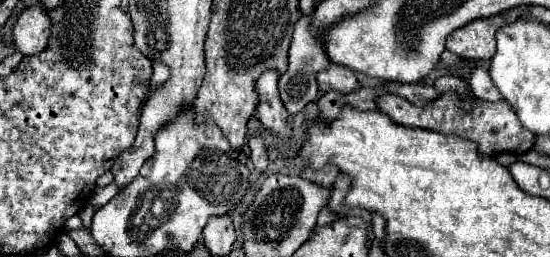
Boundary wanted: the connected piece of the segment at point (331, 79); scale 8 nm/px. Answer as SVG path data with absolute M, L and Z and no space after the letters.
M332 62L326 70L320 70L320 72L316 74L316 82L318 82L318 86L320 86L322 92L338 90L338 92L348 94L350 90L360 88L360 82L356 80L354 72L348 70L346 66L334 64L334 62Z

